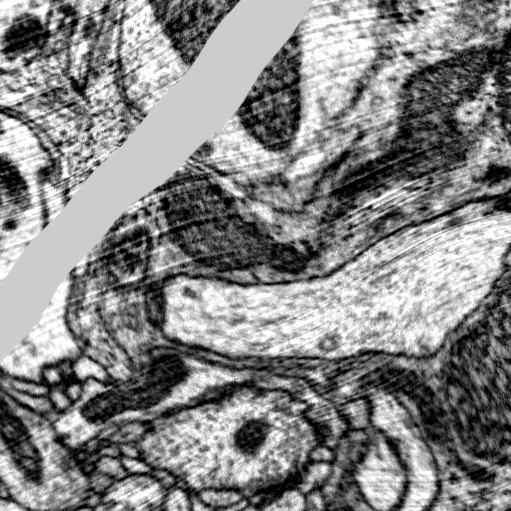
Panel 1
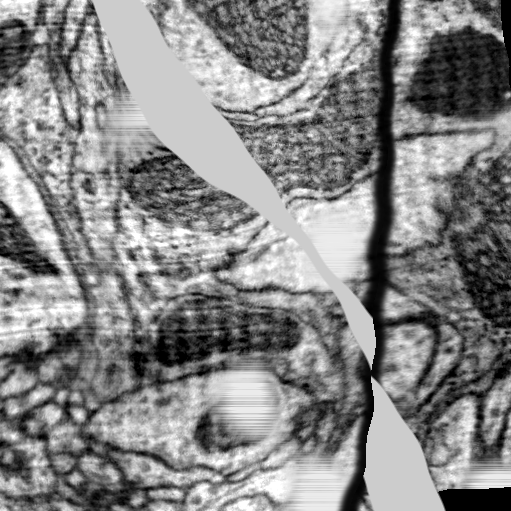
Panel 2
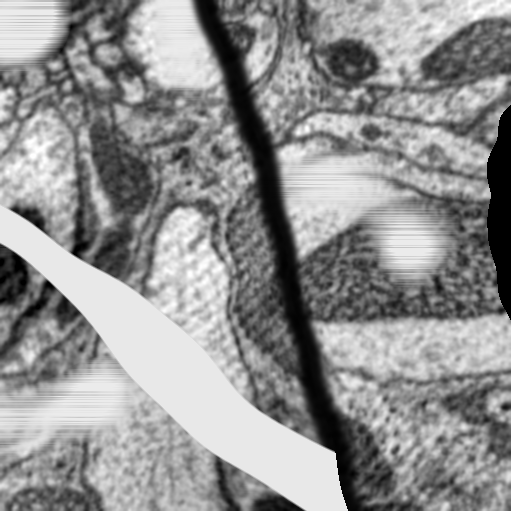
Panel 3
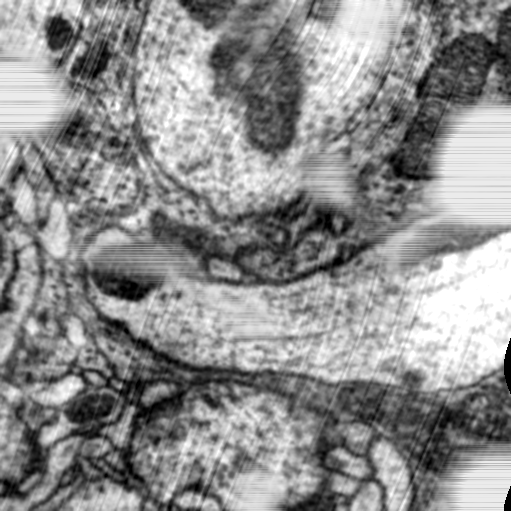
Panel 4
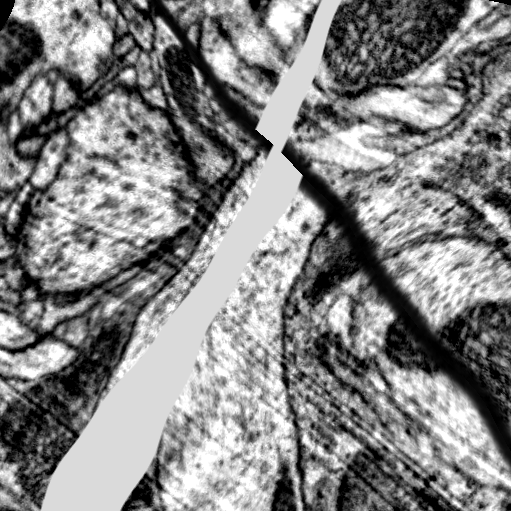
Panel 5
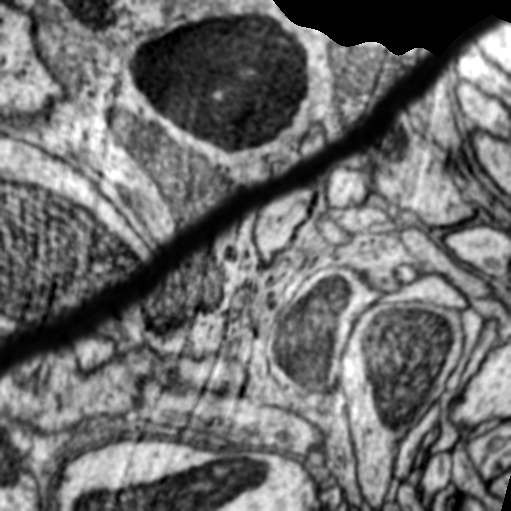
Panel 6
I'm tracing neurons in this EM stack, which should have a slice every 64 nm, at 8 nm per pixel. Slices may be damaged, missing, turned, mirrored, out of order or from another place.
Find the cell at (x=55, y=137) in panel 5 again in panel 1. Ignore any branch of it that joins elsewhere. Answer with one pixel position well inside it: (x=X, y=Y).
(x=219, y=497)

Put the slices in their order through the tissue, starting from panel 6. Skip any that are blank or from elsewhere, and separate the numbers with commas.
6, 2, 3, 1, 5, 4

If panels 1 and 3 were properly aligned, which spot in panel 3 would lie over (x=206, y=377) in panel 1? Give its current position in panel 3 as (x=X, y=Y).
(x=116, y=211)

